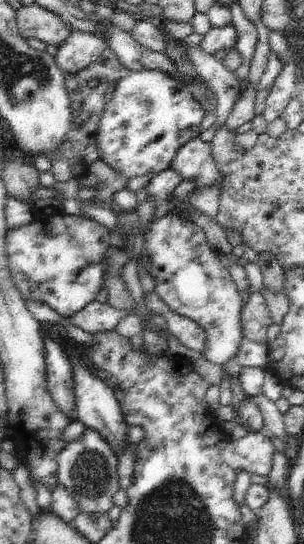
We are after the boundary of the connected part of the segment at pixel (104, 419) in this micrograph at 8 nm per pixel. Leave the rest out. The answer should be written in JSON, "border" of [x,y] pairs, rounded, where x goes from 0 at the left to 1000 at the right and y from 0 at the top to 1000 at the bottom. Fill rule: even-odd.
{"border":[[[230,647],[230,665],[243,673],[243,732],[250,732],[250,765],[257,776],[276,779],[283,790],[322,790],[322,798],[336,798],[342,809],[355,809],[355,816],[375,824],[382,838],[388,838],[388,886],[395,886],[395,901],[421,901],[441,890],[441,846],[447,846],[447,824],[414,820],[414,794],[421,783],[401,779],[401,750],[395,739],[375,735],[368,717],[309,688],[296,684],[243,647]]]}

